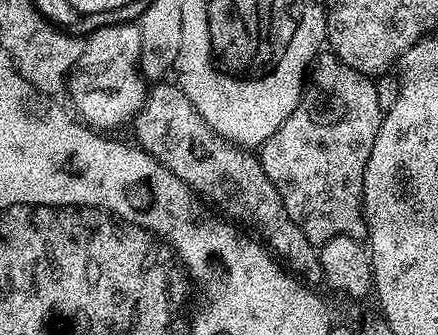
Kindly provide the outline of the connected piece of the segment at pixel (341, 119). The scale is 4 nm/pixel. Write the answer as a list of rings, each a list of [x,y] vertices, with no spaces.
[[[322,52],[307,74],[307,84],[295,111],[291,111],[283,127],[279,127],[279,131],[275,131],[275,135],[259,147],[263,171],[267,171],[267,179],[271,179],[275,191],[279,191],[279,199],[283,199],[287,215],[291,215],[305,238],[315,247],[336,237],[350,237],[360,242],[366,240],[363,171],[367,167],[367,159],[371,159],[371,147],[375,143],[375,135],[379,135],[383,116],[383,104],[373,81],[370,74],[347,67],[347,63],[339,60],[333,52]]]

